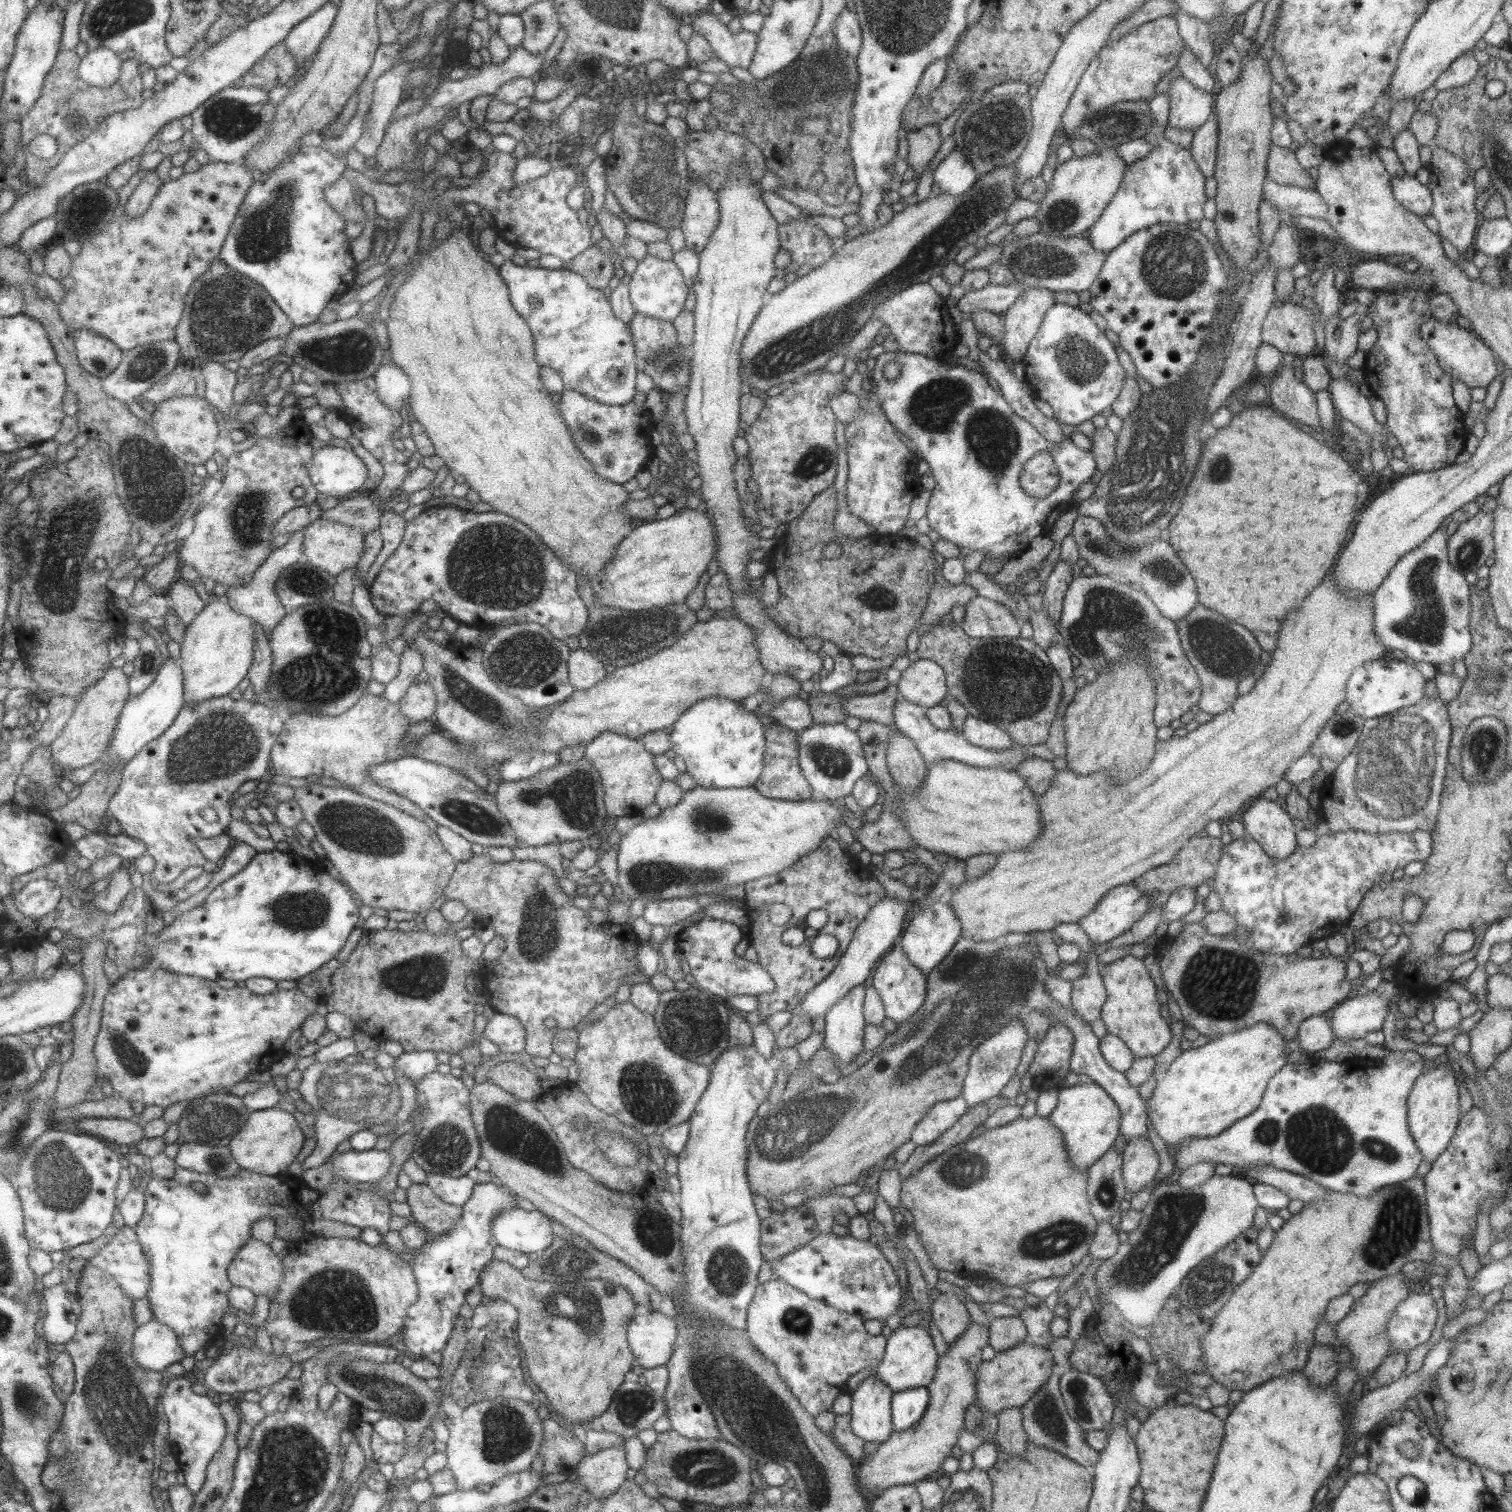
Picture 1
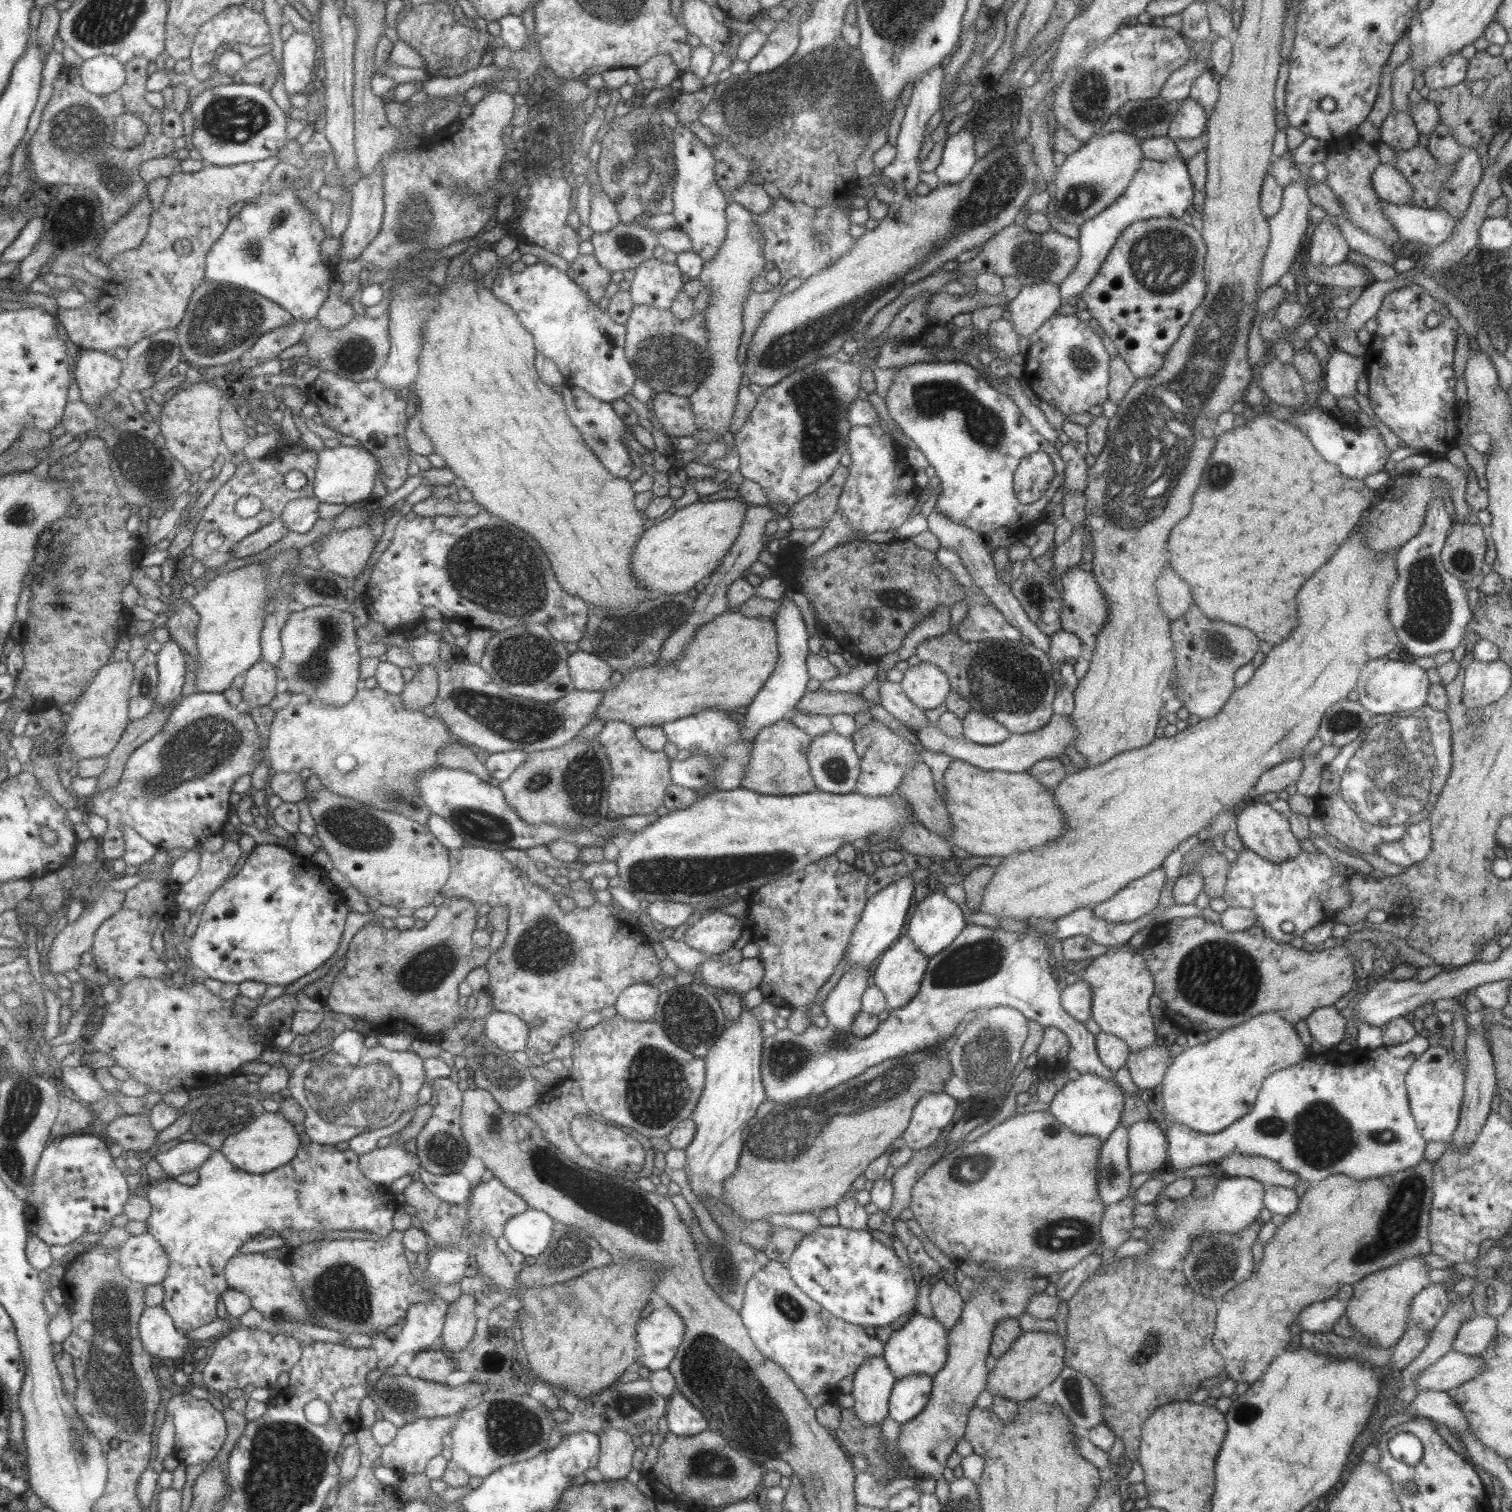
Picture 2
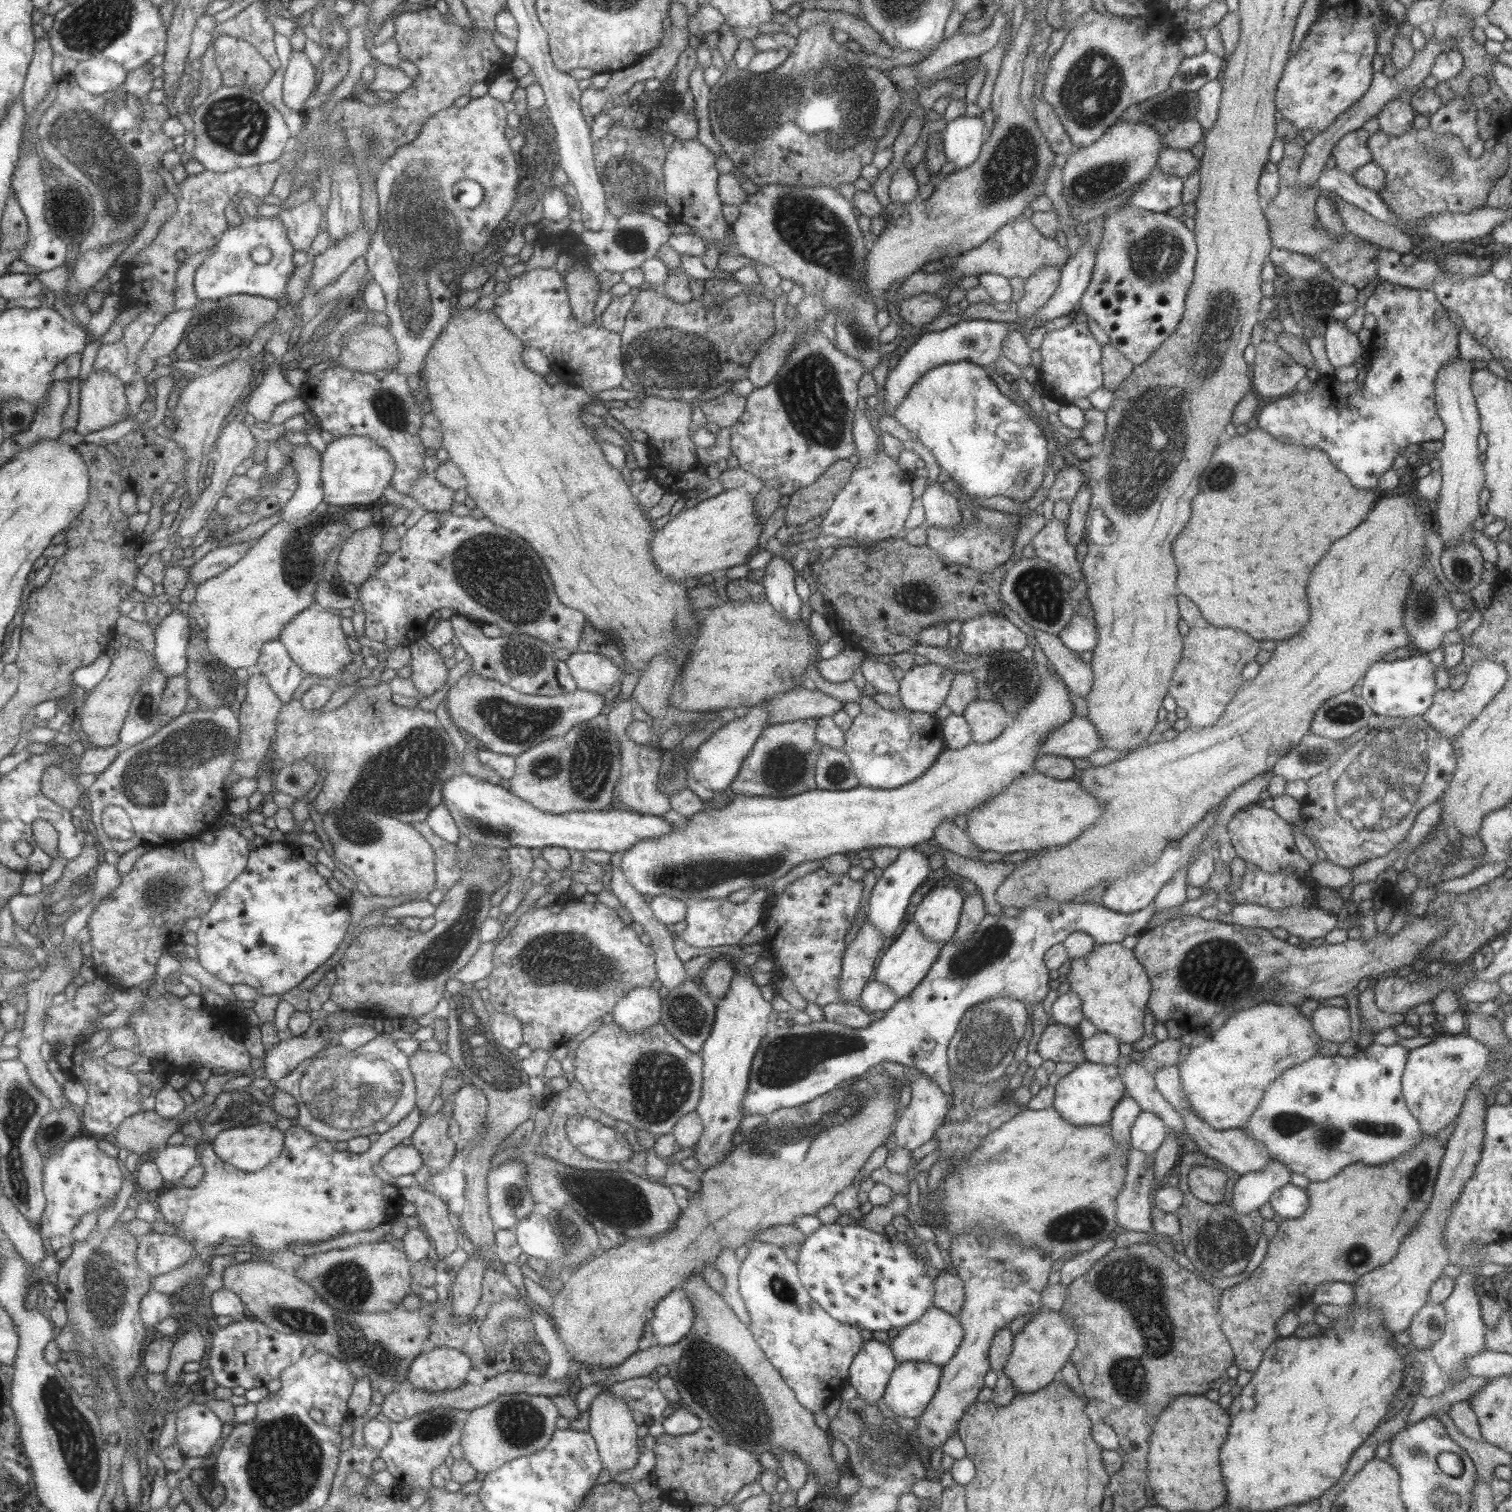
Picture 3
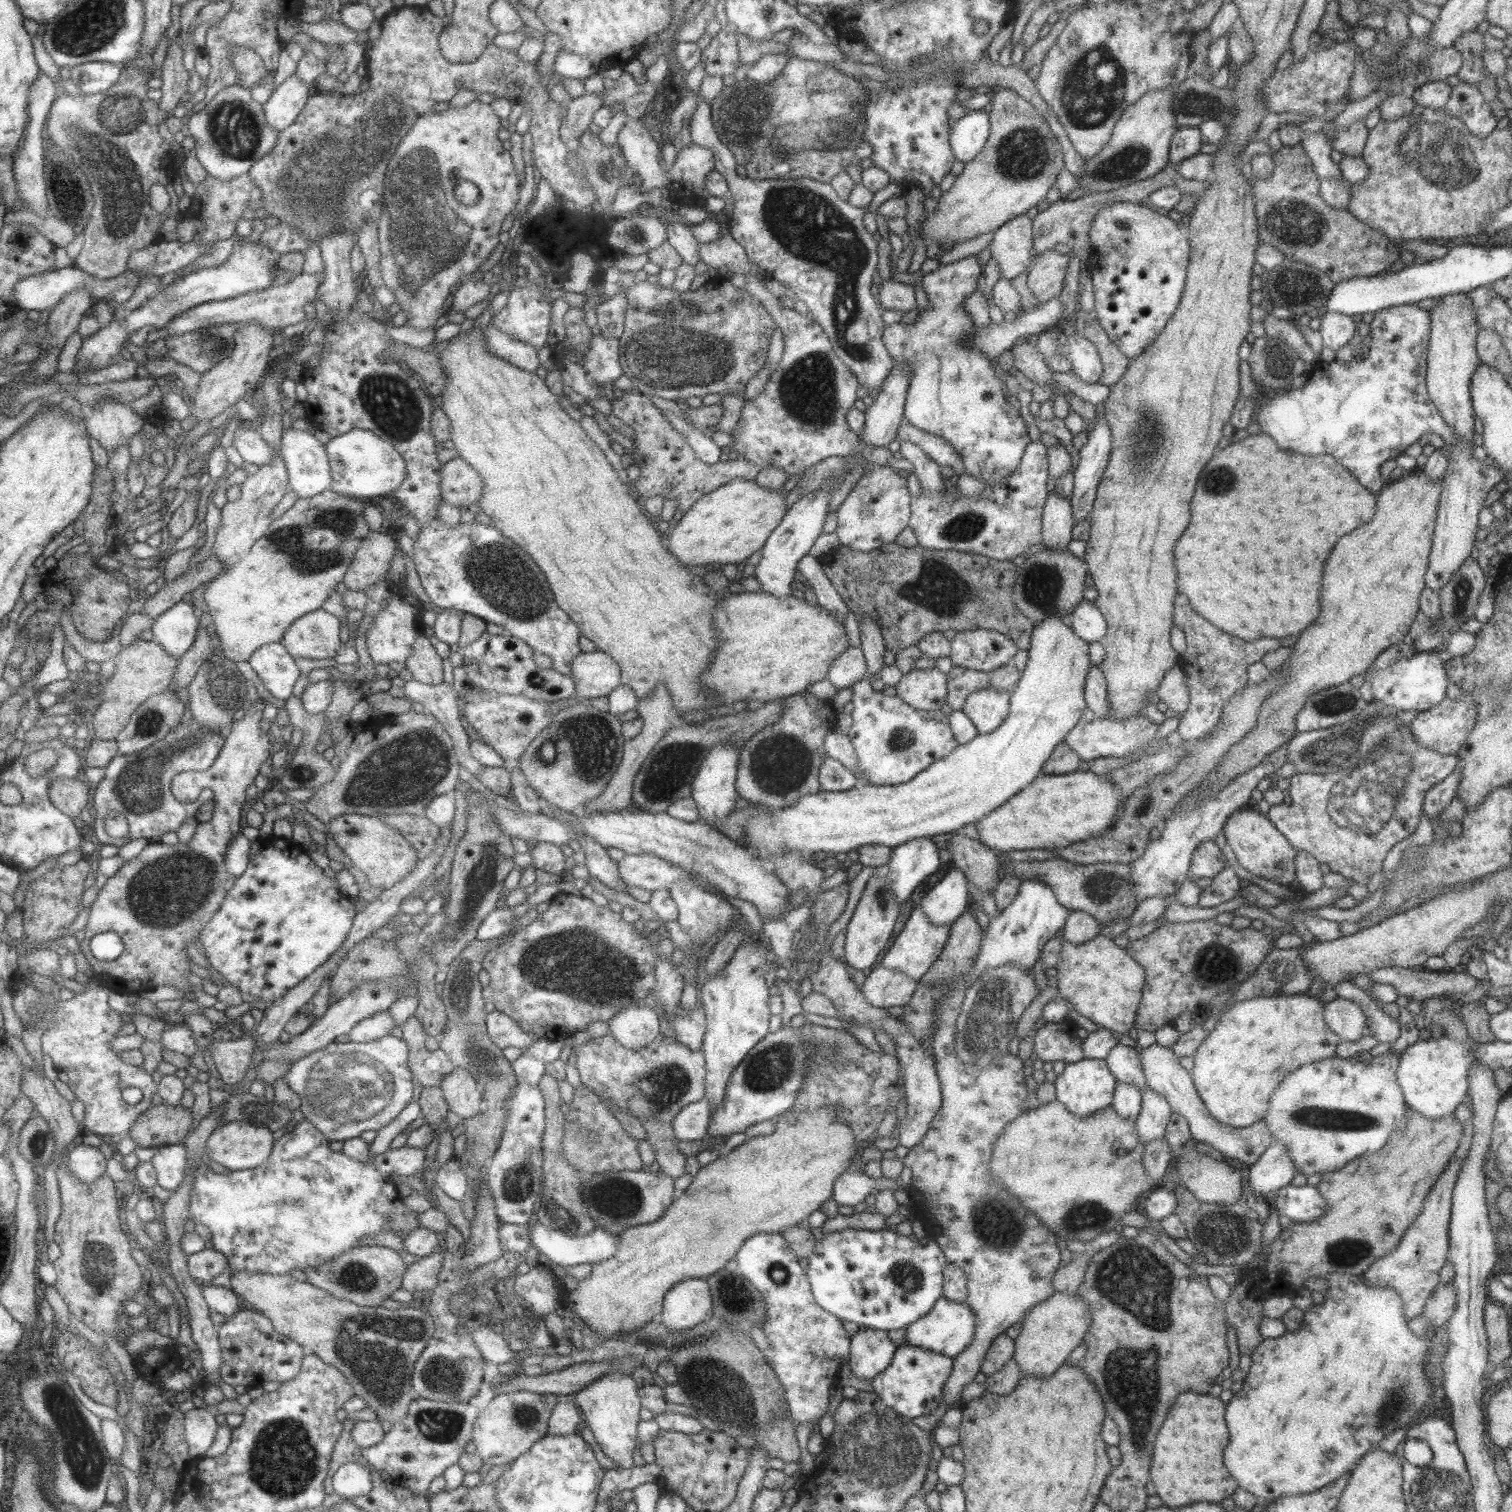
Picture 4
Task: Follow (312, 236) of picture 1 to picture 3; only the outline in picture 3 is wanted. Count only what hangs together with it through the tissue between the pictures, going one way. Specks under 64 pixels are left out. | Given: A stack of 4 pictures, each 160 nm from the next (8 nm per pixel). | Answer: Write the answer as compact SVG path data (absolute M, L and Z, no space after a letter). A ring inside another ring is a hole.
M243 215L241 224L227 228L215 246L217 248L199 267L196 275L195 288L199 303L229 295L245 294L274 299L278 303L288 301L285 289L295 270L291 260L295 250L292 249L285 229L276 215L273 217ZM260 246L265 246L270 250L271 257L267 264L255 264L249 257L251 250Z

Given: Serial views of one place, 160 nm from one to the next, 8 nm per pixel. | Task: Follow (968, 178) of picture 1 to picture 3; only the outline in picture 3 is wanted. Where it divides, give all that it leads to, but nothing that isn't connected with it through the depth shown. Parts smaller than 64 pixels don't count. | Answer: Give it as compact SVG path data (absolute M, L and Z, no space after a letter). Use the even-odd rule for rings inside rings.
M961 115L946 122L941 137L946 162L952 162L955 170L962 169L969 166L978 157L981 145L986 137L986 124L981 117Z

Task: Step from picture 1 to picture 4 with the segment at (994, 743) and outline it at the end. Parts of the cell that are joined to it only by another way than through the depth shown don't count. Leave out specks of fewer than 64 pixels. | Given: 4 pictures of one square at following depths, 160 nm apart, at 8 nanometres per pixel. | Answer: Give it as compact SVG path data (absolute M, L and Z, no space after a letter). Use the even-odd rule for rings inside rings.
M991 687L970 692L960 708L974 724L978 734L990 733L1009 714L1009 691Z

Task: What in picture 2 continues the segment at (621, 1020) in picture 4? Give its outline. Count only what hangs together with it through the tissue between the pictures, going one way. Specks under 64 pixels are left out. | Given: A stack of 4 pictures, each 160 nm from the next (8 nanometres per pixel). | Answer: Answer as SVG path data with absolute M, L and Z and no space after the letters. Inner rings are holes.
M649 983L627 986L614 1002L616 1014L632 1022L651 1021L658 1003L659 988Z

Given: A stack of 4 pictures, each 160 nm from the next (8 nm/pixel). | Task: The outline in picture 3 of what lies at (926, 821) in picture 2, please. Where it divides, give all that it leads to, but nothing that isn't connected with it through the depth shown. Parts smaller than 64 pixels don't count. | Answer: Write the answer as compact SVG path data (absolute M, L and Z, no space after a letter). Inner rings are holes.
M941 821L939 827L935 828L933 838L935 842L945 850L962 856L963 858L979 859L981 850L968 837L968 834L959 830L953 821Z

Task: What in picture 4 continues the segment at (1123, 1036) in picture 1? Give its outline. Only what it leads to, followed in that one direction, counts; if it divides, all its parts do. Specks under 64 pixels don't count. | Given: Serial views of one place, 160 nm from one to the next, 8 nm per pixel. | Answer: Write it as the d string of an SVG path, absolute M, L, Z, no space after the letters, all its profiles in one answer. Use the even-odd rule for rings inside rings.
M1099 933L1097 936L1082 942L1073 944L1068 940L1062 939L1056 970L1056 992L1057 996L1064 998L1071 1004L1081 1016L1085 1016L1095 1025L1109 1029L1118 1034L1127 1034L1130 1028L1135 1026L1135 1011L1137 1005L1142 999L1142 986L1144 985L1144 970L1139 966L1126 950L1113 943L1112 938L1103 936Z

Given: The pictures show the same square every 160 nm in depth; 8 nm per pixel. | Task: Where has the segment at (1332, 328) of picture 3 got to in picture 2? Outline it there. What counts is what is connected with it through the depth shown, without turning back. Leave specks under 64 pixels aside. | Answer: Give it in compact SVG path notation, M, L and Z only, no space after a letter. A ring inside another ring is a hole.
M1335 347L1329 352L1323 367L1322 384L1336 400L1339 398L1354 398L1355 382L1366 362L1363 356L1353 356Z

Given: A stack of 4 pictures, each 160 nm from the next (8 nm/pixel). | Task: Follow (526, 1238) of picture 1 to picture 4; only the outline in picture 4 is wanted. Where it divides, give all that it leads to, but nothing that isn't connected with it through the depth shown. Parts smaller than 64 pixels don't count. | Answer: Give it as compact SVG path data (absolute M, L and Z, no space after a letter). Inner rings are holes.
M531 1222L528 1225L528 1235L531 1247L543 1254L552 1265L559 1267L571 1267L584 1263L595 1265L597 1262L605 1261L615 1254L619 1238L609 1230L601 1230L599 1227L593 1227L593 1230L587 1232L585 1236L572 1236L556 1229L546 1228L537 1222Z

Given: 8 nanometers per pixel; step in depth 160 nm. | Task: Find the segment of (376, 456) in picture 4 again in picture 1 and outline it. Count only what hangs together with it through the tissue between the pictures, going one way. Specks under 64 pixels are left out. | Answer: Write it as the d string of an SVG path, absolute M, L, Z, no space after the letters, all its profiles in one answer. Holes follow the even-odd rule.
M323 446L313 453L306 469L319 494L340 499L355 490L365 491L367 468L351 449Z

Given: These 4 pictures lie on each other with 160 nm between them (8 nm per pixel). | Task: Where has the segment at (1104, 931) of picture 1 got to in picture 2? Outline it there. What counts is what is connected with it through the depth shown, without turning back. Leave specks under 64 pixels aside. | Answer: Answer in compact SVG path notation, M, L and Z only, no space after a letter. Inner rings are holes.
M1161 866L1144 876L1135 878L1107 900L1098 902L1093 908L1094 917L1110 923L1126 923L1142 917L1158 904L1161 888L1166 882Z

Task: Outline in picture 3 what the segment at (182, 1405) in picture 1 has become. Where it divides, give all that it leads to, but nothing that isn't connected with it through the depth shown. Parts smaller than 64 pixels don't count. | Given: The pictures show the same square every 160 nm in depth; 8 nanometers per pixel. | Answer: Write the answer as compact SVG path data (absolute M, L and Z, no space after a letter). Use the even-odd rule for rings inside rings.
M197 1398L177 1412L177 1438L187 1456L205 1456L217 1442L223 1423Z

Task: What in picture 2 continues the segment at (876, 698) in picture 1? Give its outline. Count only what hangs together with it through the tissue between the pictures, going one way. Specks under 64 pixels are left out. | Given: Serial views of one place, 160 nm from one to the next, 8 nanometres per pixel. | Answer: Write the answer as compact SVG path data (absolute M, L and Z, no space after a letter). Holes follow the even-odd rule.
M805 691L803 696L795 703L795 710L802 710L809 714L822 714L833 716L834 714L850 714L861 711L868 712L871 702L865 701L859 694L846 692L824 691Z

